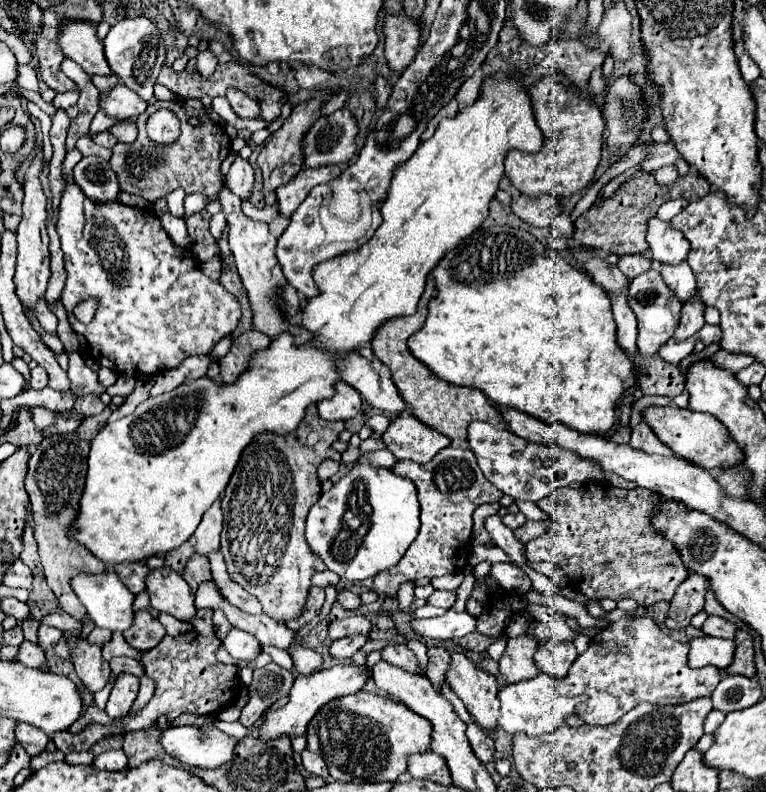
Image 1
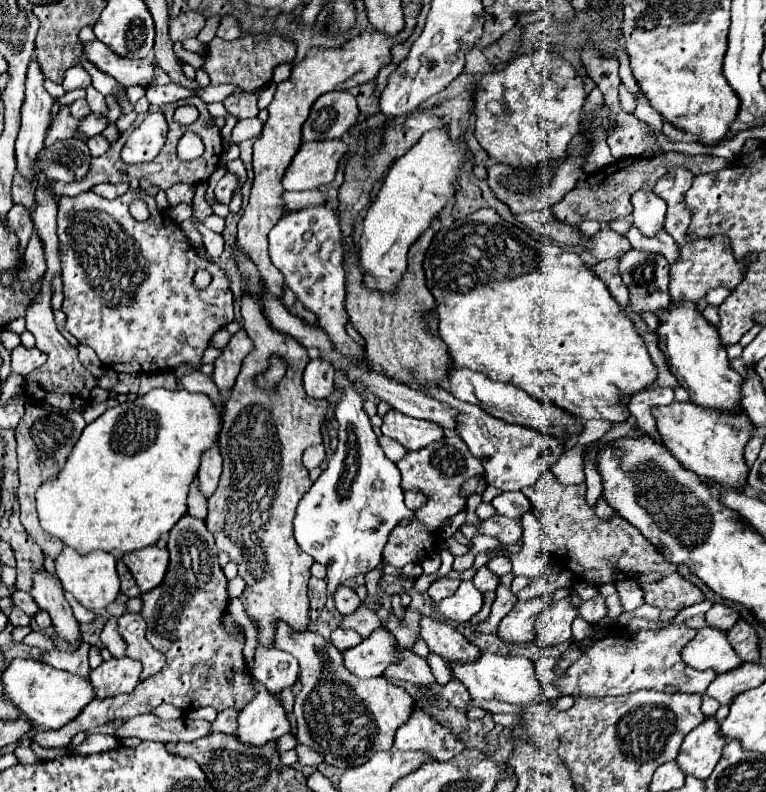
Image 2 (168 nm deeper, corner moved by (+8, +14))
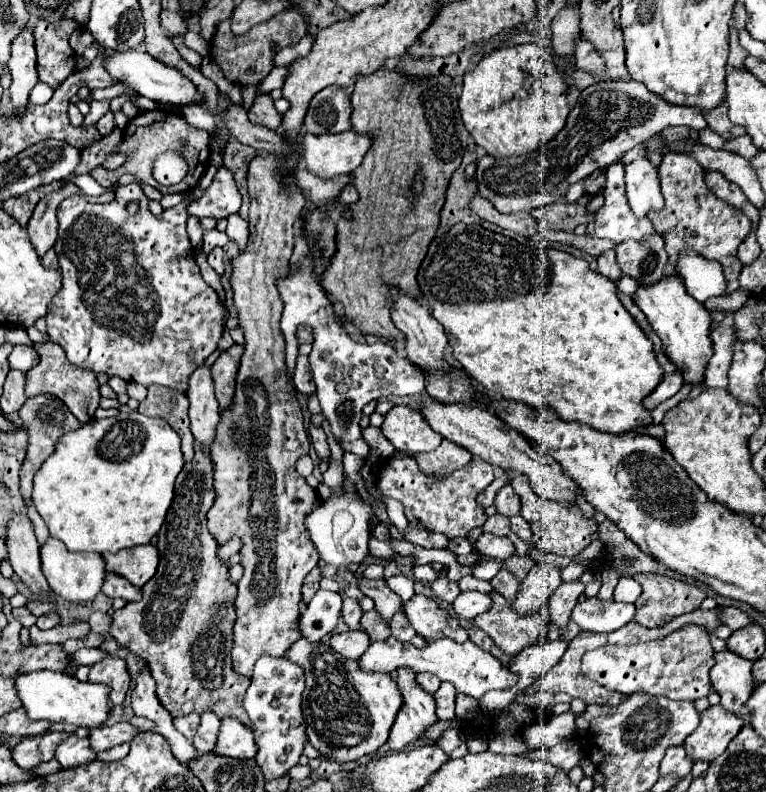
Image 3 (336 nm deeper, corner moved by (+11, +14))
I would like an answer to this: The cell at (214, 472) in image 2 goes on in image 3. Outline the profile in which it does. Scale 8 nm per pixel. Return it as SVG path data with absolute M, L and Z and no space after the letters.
M200 366L190 376L190 386L186 396L190 400L190 430L194 434L194 440L198 440L210 452L220 412L214 396L212 372L208 366Z

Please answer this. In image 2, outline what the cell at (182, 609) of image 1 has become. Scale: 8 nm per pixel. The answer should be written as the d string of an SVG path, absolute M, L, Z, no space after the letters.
M147 546L143 550L125 554L123 562L127 564L133 578L137 580L141 594L145 594L163 582L169 566L169 552L159 550L157 546Z

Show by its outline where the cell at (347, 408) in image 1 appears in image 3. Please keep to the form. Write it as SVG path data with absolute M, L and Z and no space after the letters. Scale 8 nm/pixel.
M300 356L296 358L296 372L294 372L294 386L298 392L302 394L312 394L316 388L314 388L314 382L312 382L312 376L310 376L310 368L308 368L308 358L306 356Z

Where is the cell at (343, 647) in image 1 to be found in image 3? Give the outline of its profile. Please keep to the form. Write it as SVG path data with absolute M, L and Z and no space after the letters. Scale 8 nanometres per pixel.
M360 630L332 634L332 638L330 638L332 650L346 658L352 658L352 660L358 660L364 654L364 650L368 650L368 644L370 644L368 634L360 632Z

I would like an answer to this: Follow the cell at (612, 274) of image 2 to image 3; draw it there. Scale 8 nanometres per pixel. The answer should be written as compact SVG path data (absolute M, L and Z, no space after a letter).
M612 248L612 250L606 250L606 252L602 252L602 254L598 256L598 272L600 272L602 276L614 280L614 282L618 280L620 268L618 268L618 264L616 264L616 252L614 252L614 248Z

